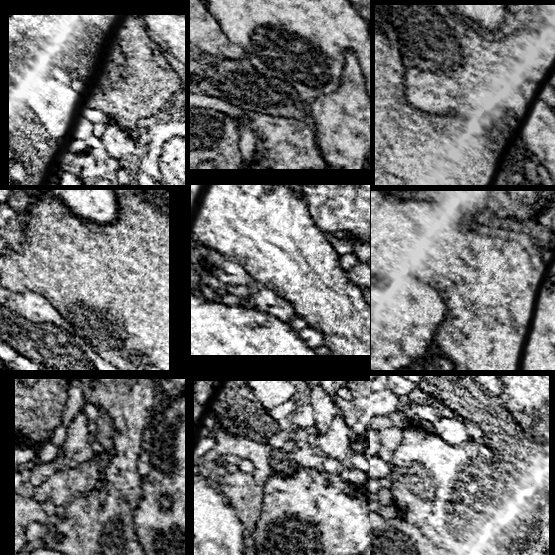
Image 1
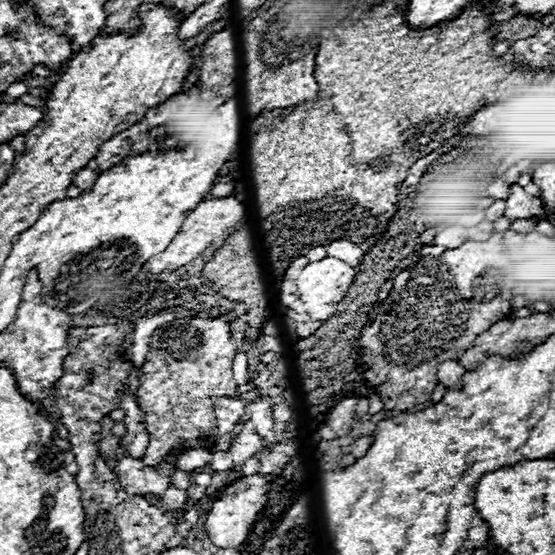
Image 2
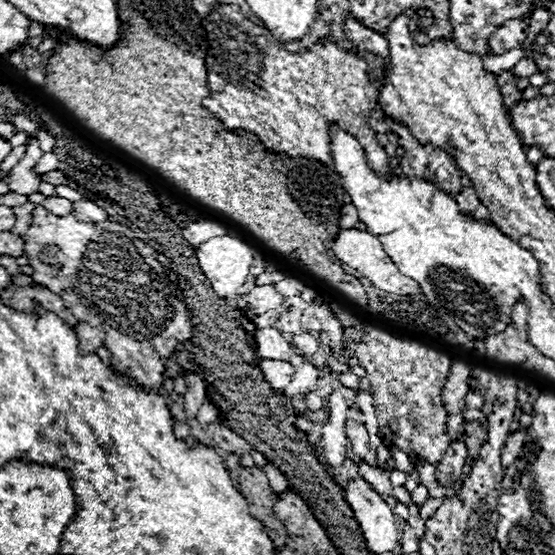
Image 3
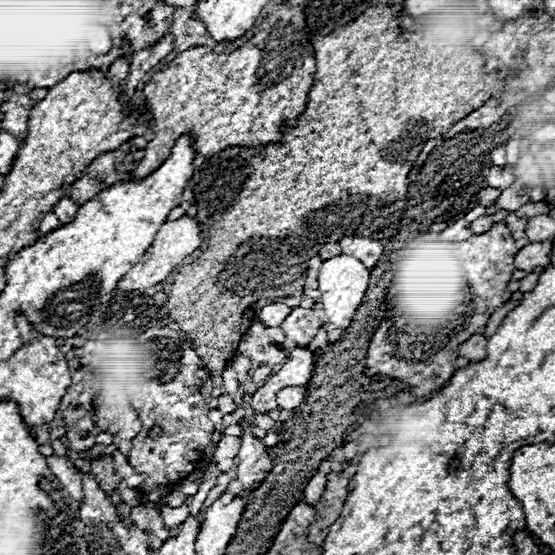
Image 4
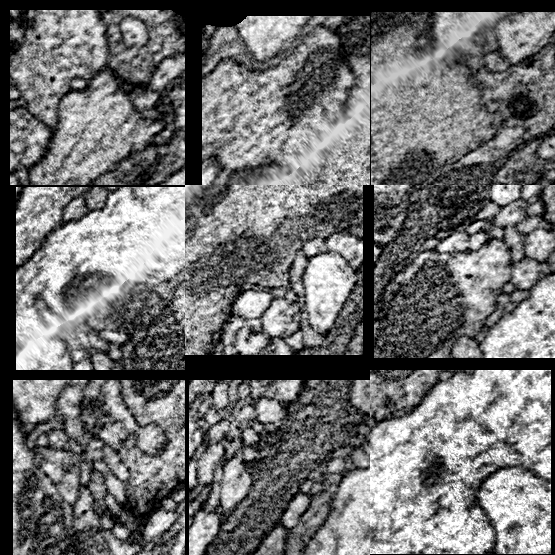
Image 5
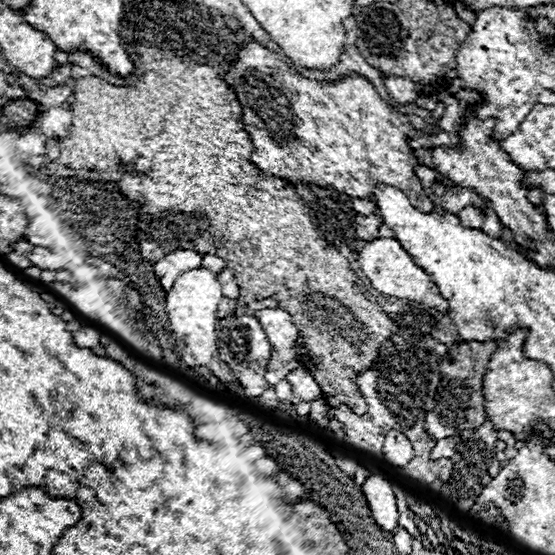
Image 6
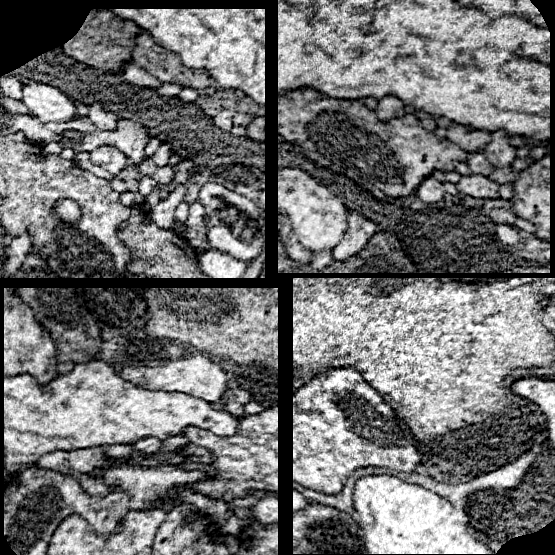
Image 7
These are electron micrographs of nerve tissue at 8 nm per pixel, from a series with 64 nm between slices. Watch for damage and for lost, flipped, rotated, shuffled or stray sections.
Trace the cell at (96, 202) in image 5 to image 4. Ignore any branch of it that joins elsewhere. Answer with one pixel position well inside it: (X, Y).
(64, 209)

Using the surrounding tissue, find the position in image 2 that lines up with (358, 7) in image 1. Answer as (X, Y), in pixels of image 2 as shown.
(31, 217)

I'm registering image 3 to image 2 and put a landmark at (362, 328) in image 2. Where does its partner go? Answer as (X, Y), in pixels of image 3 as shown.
(182, 297)

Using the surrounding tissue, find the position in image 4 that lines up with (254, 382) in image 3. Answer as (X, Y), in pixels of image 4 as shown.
(317, 402)

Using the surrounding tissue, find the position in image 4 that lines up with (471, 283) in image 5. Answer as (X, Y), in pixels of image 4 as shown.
(473, 276)

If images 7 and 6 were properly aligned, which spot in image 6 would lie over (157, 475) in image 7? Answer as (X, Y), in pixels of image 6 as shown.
(478, 186)

